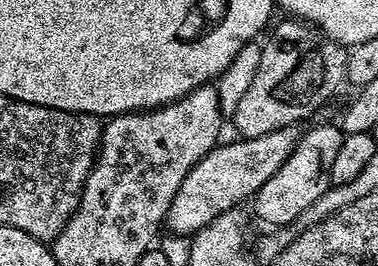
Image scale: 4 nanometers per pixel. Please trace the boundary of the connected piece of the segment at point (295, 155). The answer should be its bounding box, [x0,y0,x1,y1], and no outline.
[253,123,344,228]

